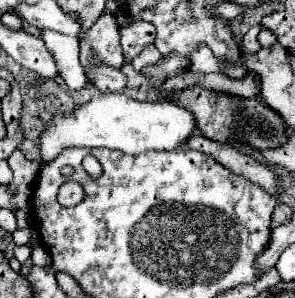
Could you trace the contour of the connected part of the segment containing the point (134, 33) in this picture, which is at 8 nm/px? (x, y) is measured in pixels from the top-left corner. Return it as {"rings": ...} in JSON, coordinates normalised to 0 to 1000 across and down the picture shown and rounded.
{"rings":[[[451,74],[431,94],[410,94],[410,154],[431,201],[451,201],[498,148],[525,134],[525,101],[505,74]]]}

